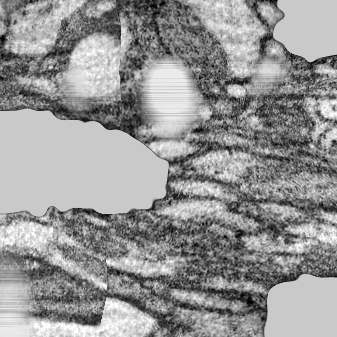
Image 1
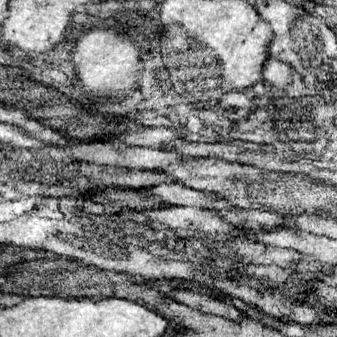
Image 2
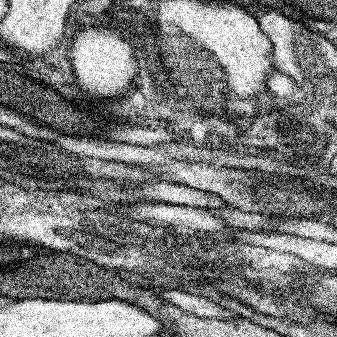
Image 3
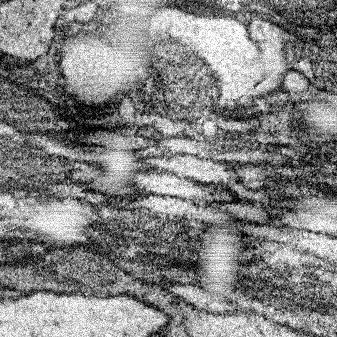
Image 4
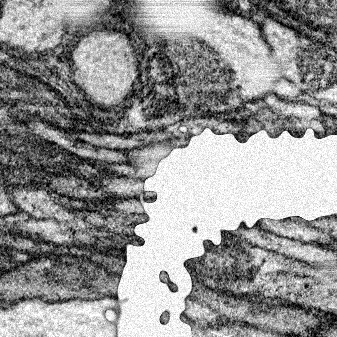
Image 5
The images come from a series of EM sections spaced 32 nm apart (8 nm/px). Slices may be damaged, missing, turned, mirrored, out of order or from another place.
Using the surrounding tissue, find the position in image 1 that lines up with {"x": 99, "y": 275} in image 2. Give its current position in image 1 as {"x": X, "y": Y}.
{"x": 89, "y": 294}

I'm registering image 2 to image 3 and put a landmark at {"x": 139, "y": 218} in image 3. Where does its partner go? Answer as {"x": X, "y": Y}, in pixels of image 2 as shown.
{"x": 140, "y": 222}

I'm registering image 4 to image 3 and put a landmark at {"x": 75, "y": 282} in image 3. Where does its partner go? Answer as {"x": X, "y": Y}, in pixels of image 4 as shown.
{"x": 87, "y": 277}

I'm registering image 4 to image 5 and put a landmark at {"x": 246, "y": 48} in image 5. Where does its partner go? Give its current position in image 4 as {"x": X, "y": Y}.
{"x": 235, "y": 53}

